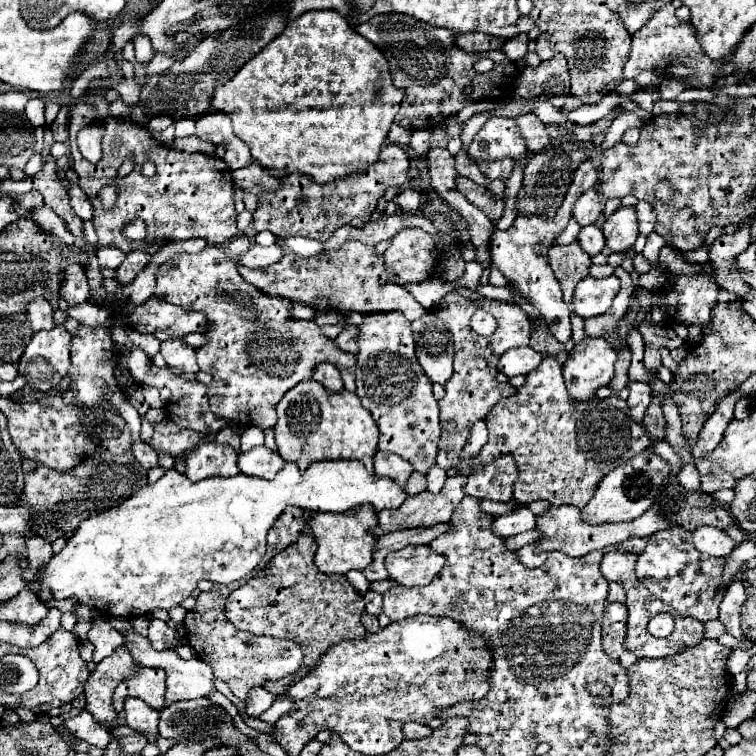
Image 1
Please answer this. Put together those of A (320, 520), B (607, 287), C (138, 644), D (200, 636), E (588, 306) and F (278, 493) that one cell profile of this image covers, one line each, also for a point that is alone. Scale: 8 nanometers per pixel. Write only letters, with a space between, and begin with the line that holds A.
A
B E
C
D
F

